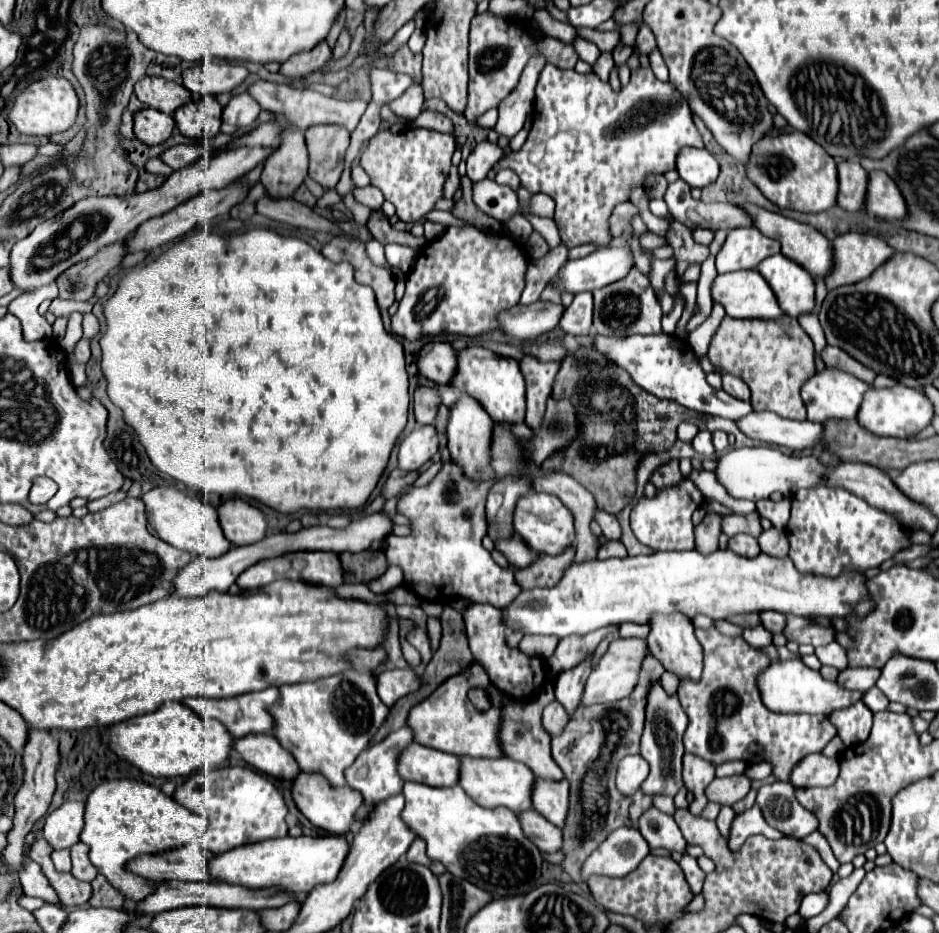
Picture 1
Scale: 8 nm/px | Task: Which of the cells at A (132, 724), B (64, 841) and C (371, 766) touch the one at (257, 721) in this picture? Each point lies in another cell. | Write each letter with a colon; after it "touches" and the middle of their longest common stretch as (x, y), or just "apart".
A: touches (208, 718)
B: apart
C: apart

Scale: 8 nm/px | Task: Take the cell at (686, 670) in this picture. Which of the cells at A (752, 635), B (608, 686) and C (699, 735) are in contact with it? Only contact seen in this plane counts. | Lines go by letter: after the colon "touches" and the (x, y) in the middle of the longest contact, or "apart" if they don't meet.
A: apart
B: touches (647, 645)
C: touches (702, 660)

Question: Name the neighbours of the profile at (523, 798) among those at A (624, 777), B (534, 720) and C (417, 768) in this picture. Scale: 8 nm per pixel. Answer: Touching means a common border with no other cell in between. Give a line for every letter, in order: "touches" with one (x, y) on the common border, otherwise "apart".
A: apart
B: touches (523, 764)
C: touches (458, 769)

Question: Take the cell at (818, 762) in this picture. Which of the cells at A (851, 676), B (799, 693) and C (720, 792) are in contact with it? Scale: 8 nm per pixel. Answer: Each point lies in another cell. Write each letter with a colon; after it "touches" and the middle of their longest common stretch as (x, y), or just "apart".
A: apart
B: apart
C: apart

